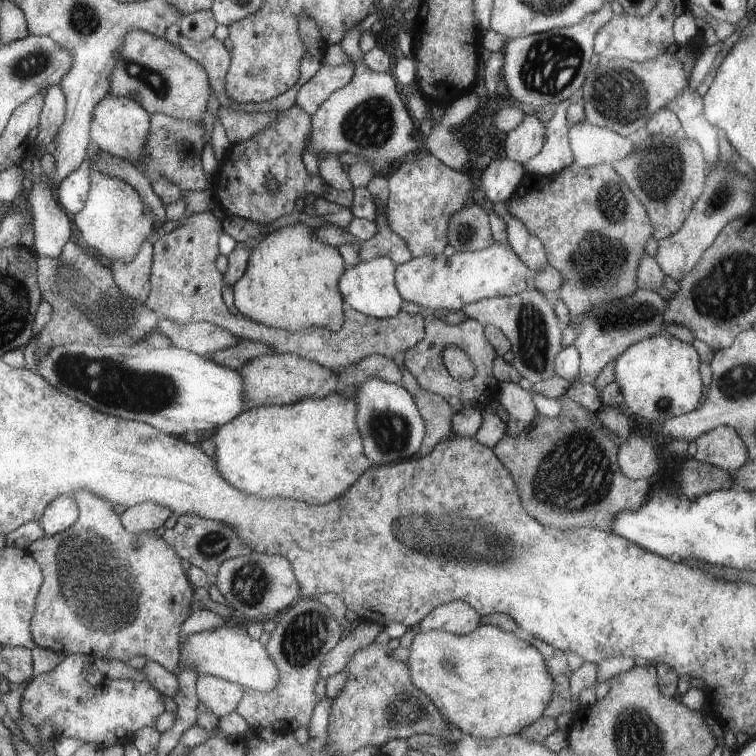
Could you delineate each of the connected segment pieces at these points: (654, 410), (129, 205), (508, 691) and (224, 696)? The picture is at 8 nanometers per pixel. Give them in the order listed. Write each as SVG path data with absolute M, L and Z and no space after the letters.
M657 334L629 346L615 360L615 382L623 394L623 412L631 420L641 422L665 422L691 414L697 410L699 398L705 390L699 374L699 358L693 346L679 342L671 334Z
M91 170L91 190L85 208L79 214L73 214L73 224L77 226L77 234L81 242L95 250L99 256L111 262L131 262L137 258L141 244L155 232L155 214L153 210L141 200L139 192L133 190L127 182L119 178L105 176L97 170Z
M479 626L467 636L439 630L419 632L417 628L413 634L415 640L407 648L411 682L463 736L493 740L519 734L523 726L543 716L549 698L553 698L553 678L541 652L497 626Z
M213 676L197 678L199 702L205 704L207 710L213 712L219 720L227 718L229 714L233 714L237 710L243 694L245 694L245 688L239 684L231 684L221 678L213 678Z

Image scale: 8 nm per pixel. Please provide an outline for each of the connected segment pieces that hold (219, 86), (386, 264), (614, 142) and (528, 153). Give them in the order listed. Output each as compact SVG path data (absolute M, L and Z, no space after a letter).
M301 18L299 20L299 32L301 32L301 40L305 42L305 46L309 48L307 50L307 54L305 54L305 58L301 60L301 74L299 74L299 82L291 88L291 90L287 90L287 92L283 92L281 96L275 96L275 98L271 98L271 100L267 100L267 102L261 102L261 104L237 104L237 102L233 102L229 96L227 96L227 92L225 92L225 78L229 76L229 66L233 64L233 50L231 50L231 44L229 42L221 42L221 40L217 40L217 38L207 38L207 40L203 40L203 42L193 42L193 40L189 40L189 38L179 38L179 46L181 46L181 50L189 56L189 58L193 58L193 60L197 60L203 68L205 68L205 72L209 72L207 76L209 76L209 84L211 84L211 94L219 100L219 108L227 108L227 110L233 110L233 112L243 112L243 114L265 114L265 112L285 112L285 110L289 110L291 106L295 106L295 100L297 100L297 92L301 90L301 86L305 86L305 82L309 82L319 70L321 70L321 58L323 58L323 54L325 54L325 50L327 50L327 42L321 38L321 32L319 32L319 26L317 26L317 22L315 20L311 20L311 18Z
M377 258L369 262L359 262L357 266L345 270L339 280L339 292L345 296L345 304L349 310L365 314L375 320L387 320L401 312L403 298L395 288L395 264L389 258Z
M583 120L569 128L569 146L573 160L581 168L595 168L599 164L611 164L629 156L635 150L631 136L623 138L607 128L597 128Z
M525 116L523 122L507 134L503 150L507 160L525 166L533 156L541 152L545 144L545 128L537 116Z

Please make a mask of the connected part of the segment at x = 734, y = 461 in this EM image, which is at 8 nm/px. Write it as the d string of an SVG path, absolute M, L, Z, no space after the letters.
M717 426L711 432L701 434L695 440L695 448L697 452L693 460L727 470L729 474L745 466L749 460L743 440L737 436L735 428L729 426Z

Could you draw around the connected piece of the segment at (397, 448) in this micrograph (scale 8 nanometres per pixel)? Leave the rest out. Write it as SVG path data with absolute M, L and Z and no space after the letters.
M373 378L367 380L363 386L357 386L355 400L357 428L363 438L363 452L373 462L373 466L387 466L411 460L419 454L425 436L425 422L405 388Z

